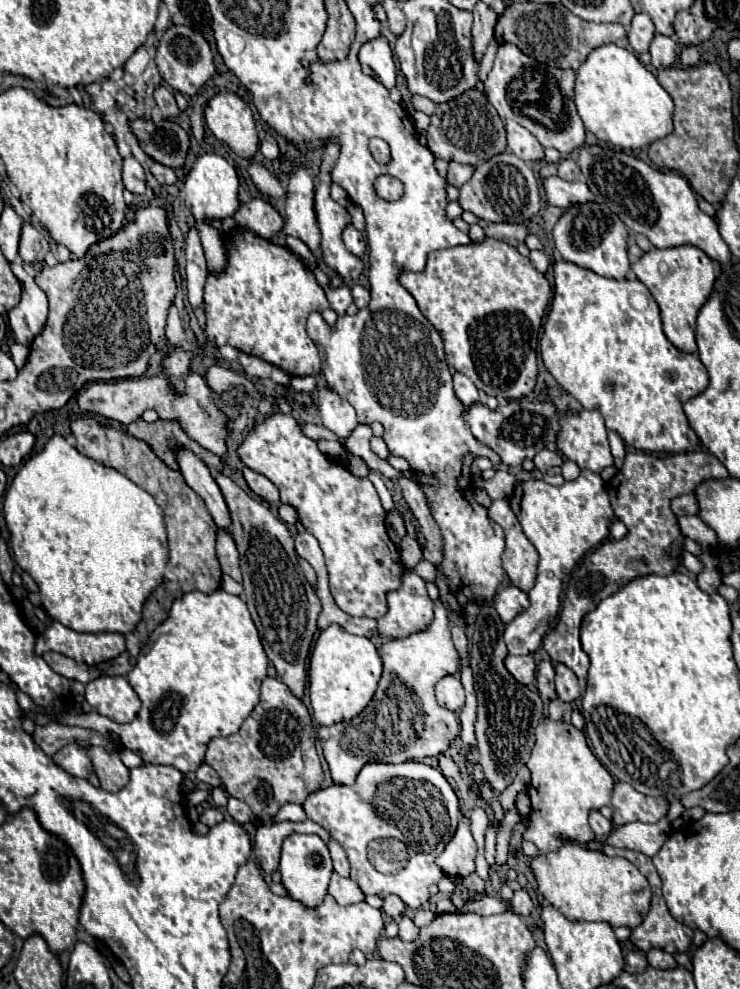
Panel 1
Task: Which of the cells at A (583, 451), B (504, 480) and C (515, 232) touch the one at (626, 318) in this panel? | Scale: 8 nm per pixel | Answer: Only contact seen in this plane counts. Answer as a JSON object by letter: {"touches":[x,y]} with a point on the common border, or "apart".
{"A":{"touches":[583,406]},"B":"apart","C":"apart"}

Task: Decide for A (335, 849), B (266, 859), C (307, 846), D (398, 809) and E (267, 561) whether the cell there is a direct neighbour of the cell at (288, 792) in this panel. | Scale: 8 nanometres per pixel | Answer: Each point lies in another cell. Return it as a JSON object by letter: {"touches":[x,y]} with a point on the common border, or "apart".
{"A":"apart","B":{"touches":[265,823]},"C":"apart","D":{"touches":[309,795]},"E":{"touches":[288,688]}}

